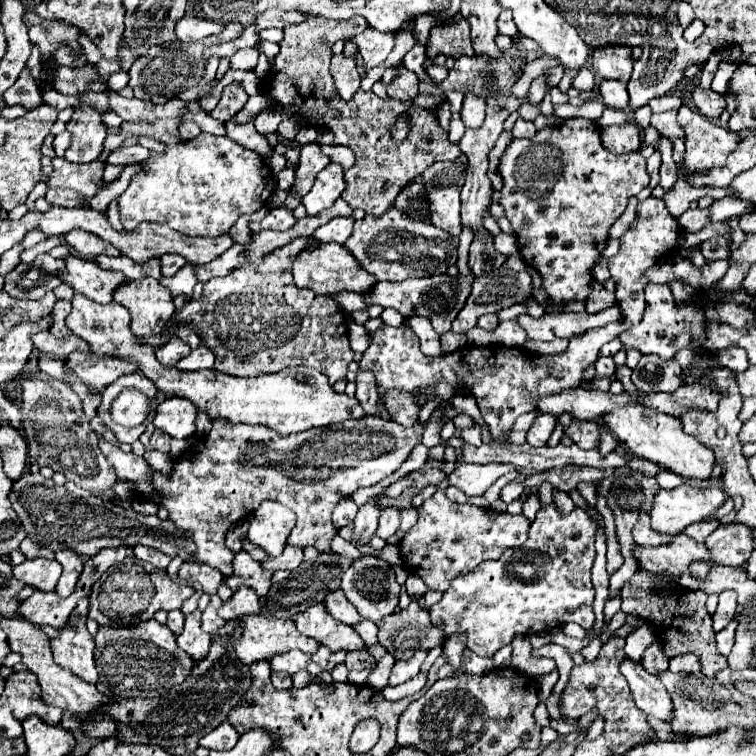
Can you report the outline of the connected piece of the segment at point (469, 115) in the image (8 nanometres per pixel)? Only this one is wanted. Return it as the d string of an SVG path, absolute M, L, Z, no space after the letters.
M472 91L464 93L464 107L462 107L462 121L466 127L480 127L484 121L484 99L476 97Z

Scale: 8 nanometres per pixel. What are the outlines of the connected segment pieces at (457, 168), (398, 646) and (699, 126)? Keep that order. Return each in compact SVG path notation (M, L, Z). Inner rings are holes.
M466 155L456 161L434 163L424 171L426 195L430 195L430 223L448 231L450 235L460 235L460 191L462 179L466 175Z
M416 601L400 613L392 613L378 623L378 641L394 659L410 659L414 651L428 651L444 643L442 631L430 623L430 615Z
M682 105L678 109L678 123L682 125L682 129L686 133L686 153L684 153L684 161L682 161L680 169L688 181L694 179L694 175L702 175L702 173L710 171L712 167L724 167L728 155L740 143L740 135L734 135L734 131L716 125L712 119L706 119L704 115L692 111L686 105Z

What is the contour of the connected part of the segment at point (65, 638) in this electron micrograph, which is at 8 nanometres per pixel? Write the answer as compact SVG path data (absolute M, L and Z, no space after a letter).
M80 599L76 609L72 611L66 627L60 629L58 637L54 637L52 653L54 661L78 675L88 683L98 681L98 673L94 667L94 639L86 629L86 615L88 615L88 599Z

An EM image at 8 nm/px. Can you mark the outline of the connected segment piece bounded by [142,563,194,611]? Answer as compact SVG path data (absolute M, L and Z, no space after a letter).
M146 563L146 567L142 565L142 571L146 571L146 575L150 577L150 583L154 583L154 599L150 599L150 611L180 609L182 603L194 595L192 587L180 585L166 571L150 567L150 563Z

